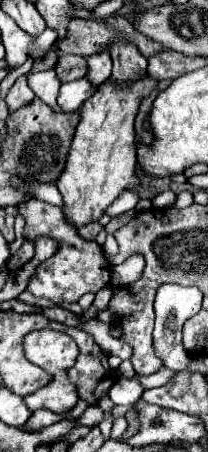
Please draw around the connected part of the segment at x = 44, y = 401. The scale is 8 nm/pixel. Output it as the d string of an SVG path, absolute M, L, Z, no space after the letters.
M57 374L51 378L51 384L35 390L33 394L27 394L23 400L29 410L45 408L55 414L67 414L77 404L79 394L75 382L69 380L67 374Z

